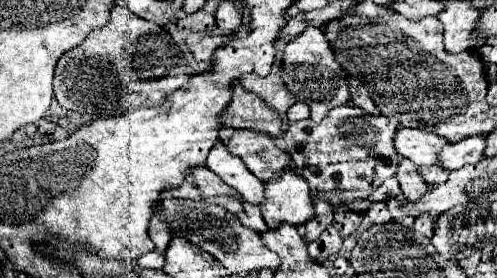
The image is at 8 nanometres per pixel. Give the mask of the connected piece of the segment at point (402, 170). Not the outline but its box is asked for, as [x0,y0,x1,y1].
[396,159,428,201]

